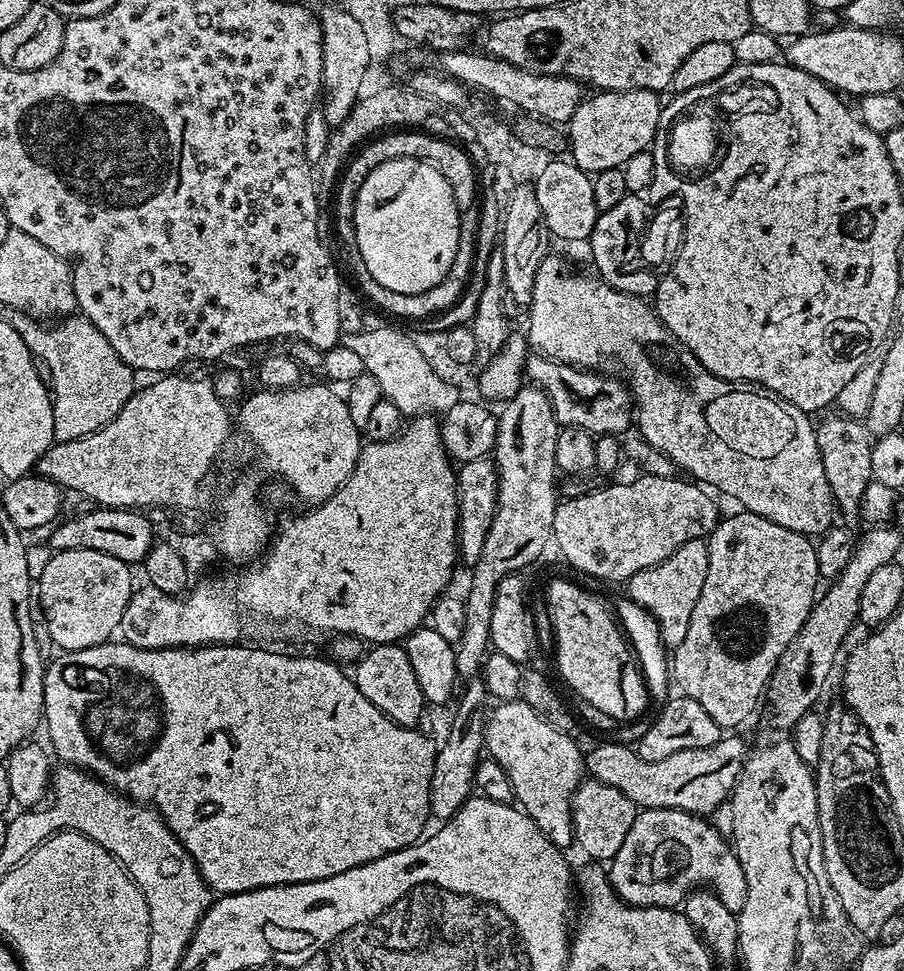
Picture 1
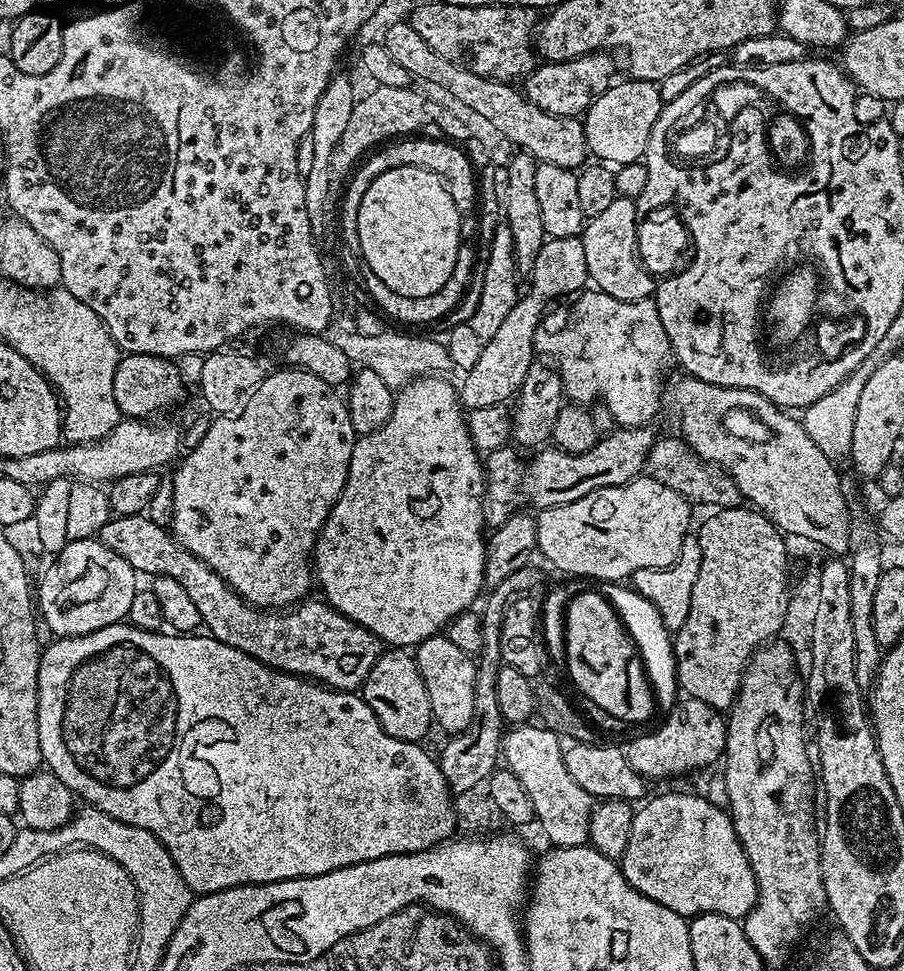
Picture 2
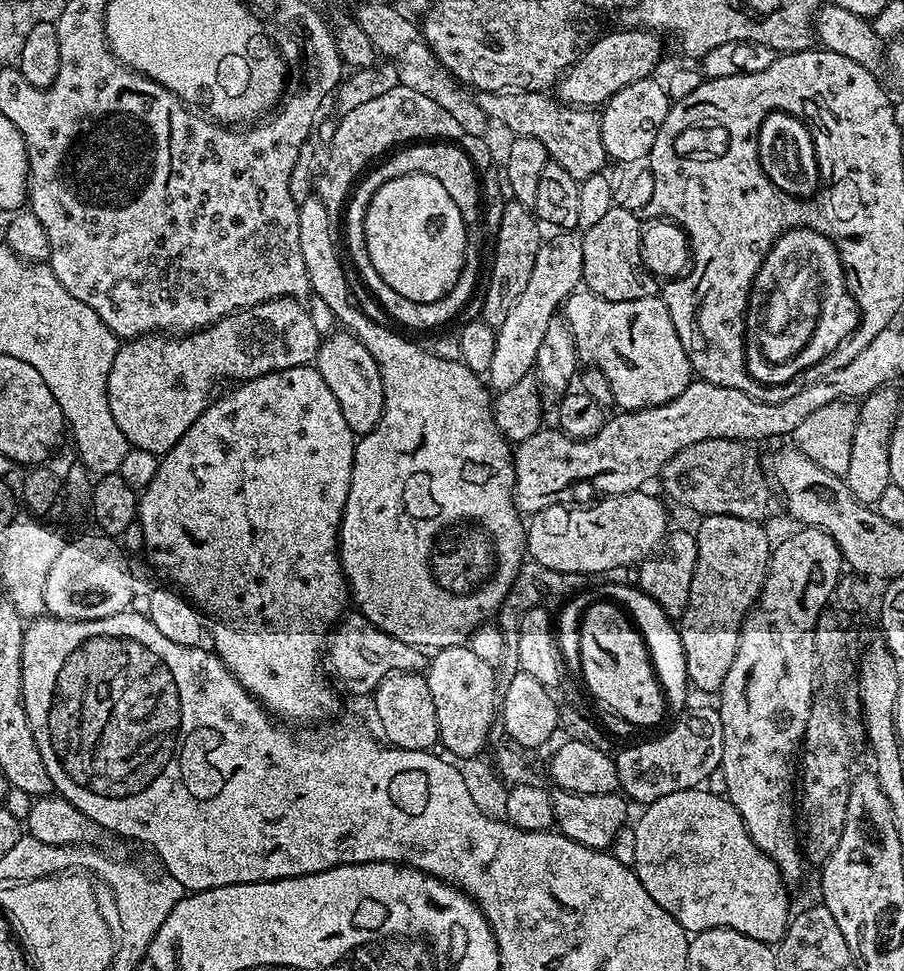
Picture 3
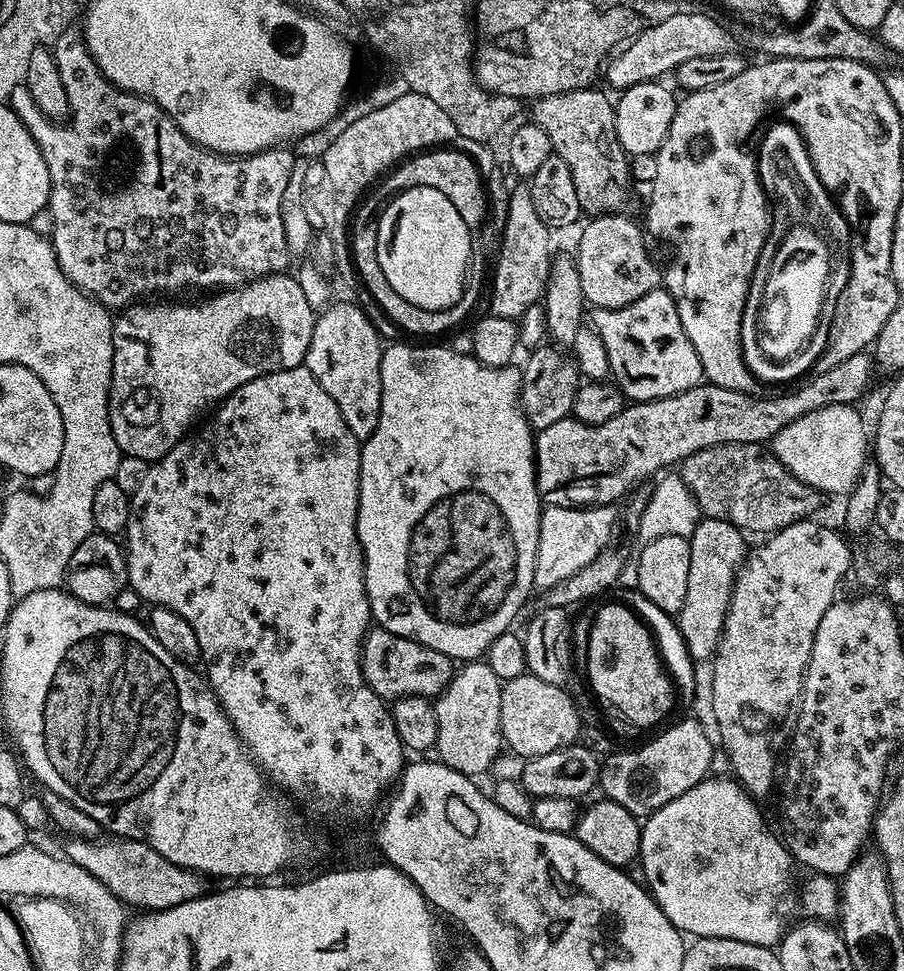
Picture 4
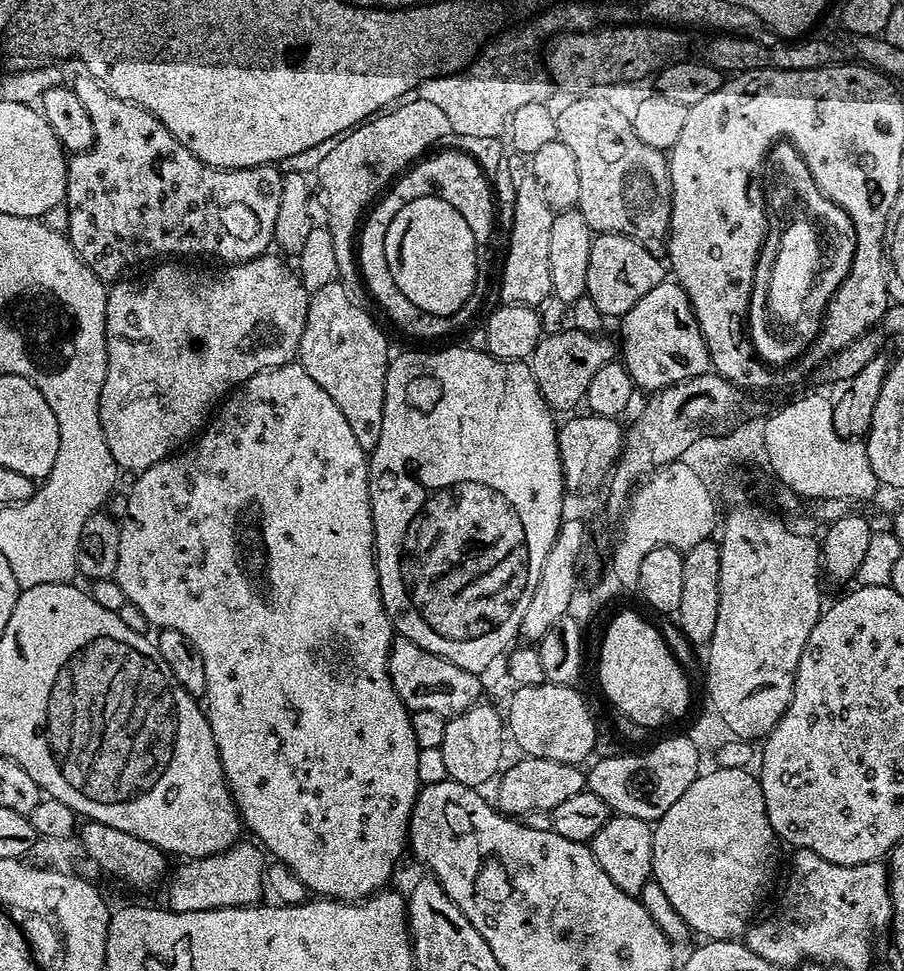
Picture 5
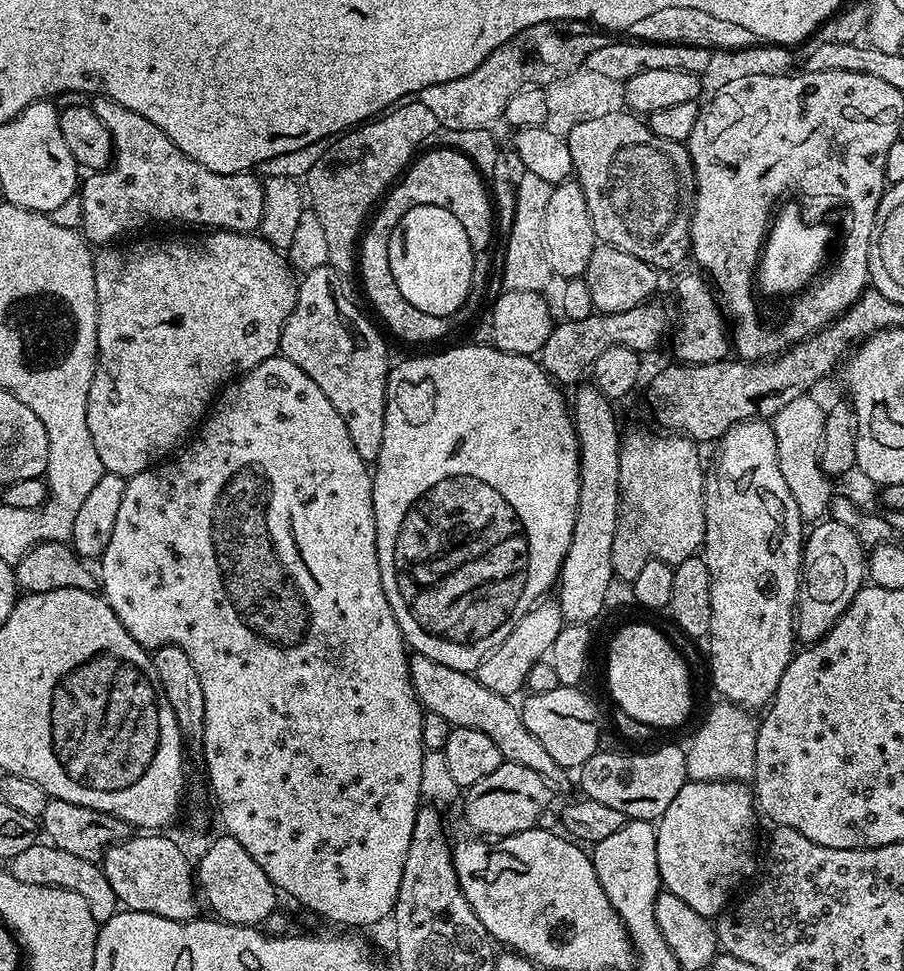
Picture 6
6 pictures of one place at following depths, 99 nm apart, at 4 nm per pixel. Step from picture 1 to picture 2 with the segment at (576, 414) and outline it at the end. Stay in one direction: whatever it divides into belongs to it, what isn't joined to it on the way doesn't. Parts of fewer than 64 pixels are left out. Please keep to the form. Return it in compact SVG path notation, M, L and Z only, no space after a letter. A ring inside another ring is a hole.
M589 290L581 291L579 295L575 297L575 300L577 299L576 305L573 306L572 313L568 316L568 321L548 340L549 350L556 355L554 367L562 378L565 397L567 397L571 403L583 404L585 406L591 406L595 404L596 401L605 403L606 406L610 408L610 412L613 414L620 428L643 428L651 425L653 423L651 420L660 412L660 404L662 408L662 401L666 396L666 380L664 384L664 375L668 372L668 363L671 365L674 360L672 343L666 334L666 330L662 326L662 318L658 318L658 306L656 305L656 301L652 298L646 300L619 300L618 298L610 298L610 294L599 290L588 291Z

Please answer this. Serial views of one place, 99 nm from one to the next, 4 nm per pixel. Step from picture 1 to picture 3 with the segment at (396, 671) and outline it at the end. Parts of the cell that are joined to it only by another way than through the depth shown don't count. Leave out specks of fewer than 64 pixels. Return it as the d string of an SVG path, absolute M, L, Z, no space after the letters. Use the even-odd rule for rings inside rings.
M417 672L390 674L376 687L371 700L376 707L376 720L380 723L379 735L391 747L423 752L437 747L440 738L438 714L434 711L434 694L430 694L430 686L423 675Z

